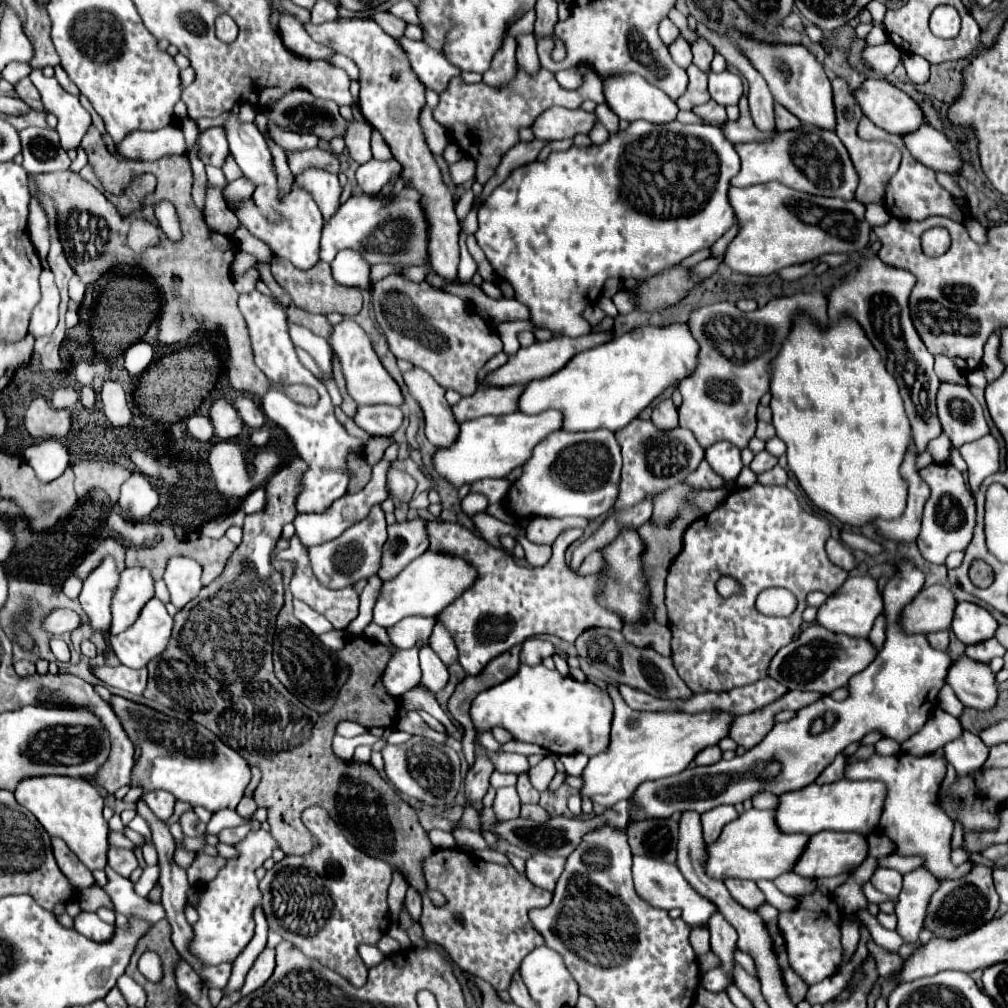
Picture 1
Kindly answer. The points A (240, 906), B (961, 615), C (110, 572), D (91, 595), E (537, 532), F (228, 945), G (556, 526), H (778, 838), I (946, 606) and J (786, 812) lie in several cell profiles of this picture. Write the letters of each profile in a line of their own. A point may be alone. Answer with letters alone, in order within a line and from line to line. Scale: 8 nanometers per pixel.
A F
B
C D
E G
H
I
J

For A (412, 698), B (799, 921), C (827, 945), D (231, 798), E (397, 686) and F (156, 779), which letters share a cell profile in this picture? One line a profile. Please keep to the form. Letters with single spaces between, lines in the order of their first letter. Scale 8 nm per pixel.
A
B C
D F
E

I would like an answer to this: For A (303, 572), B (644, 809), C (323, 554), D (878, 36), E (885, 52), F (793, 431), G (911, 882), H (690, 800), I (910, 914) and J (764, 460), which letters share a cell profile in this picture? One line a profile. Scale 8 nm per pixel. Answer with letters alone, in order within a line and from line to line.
A
B H
C
D
E
F
G I
J

